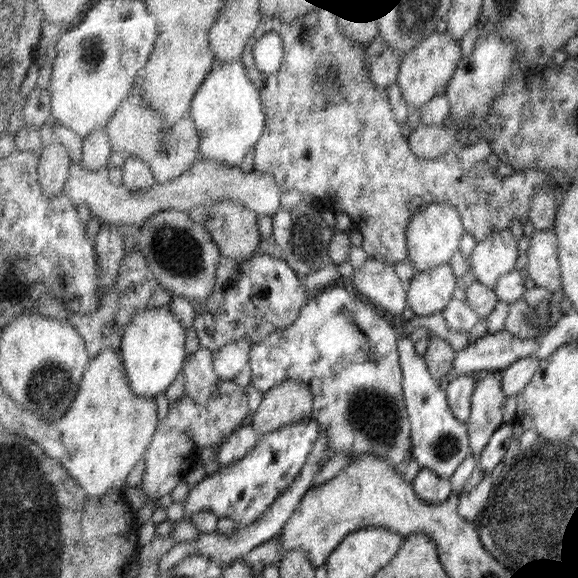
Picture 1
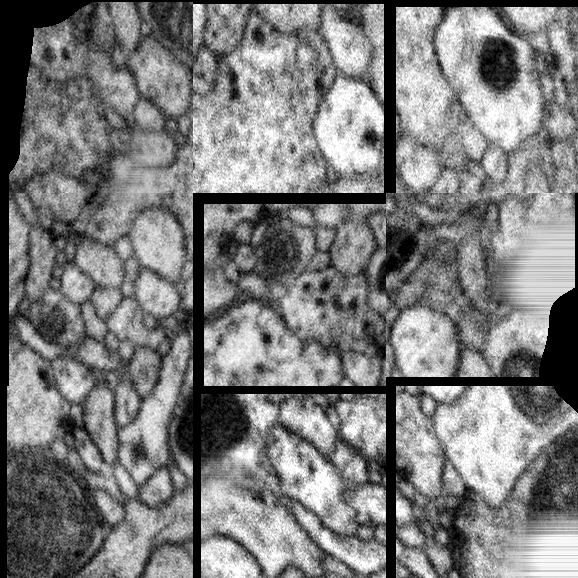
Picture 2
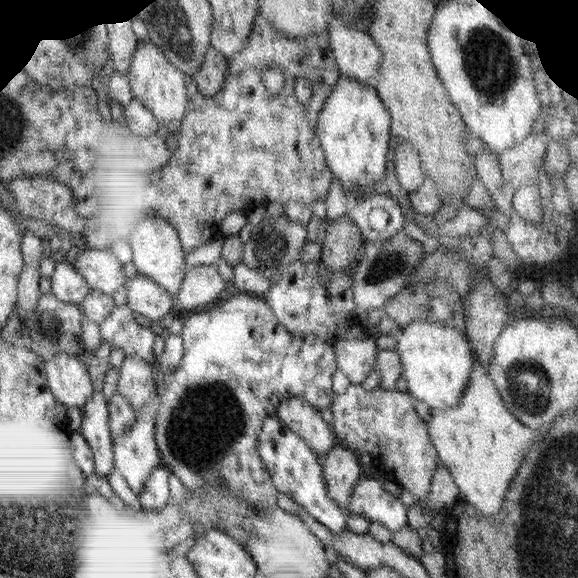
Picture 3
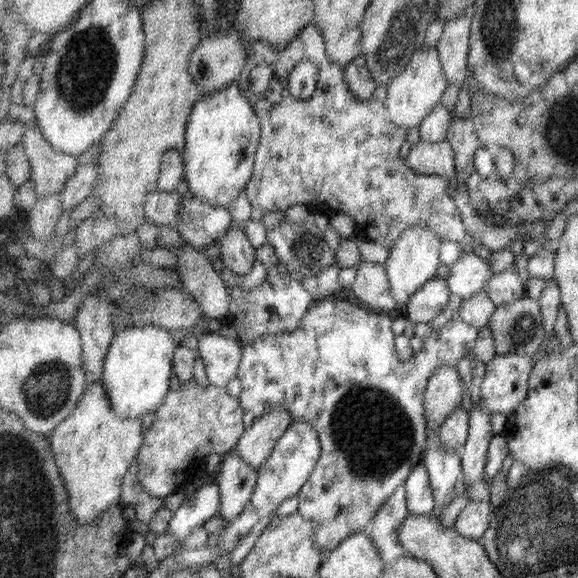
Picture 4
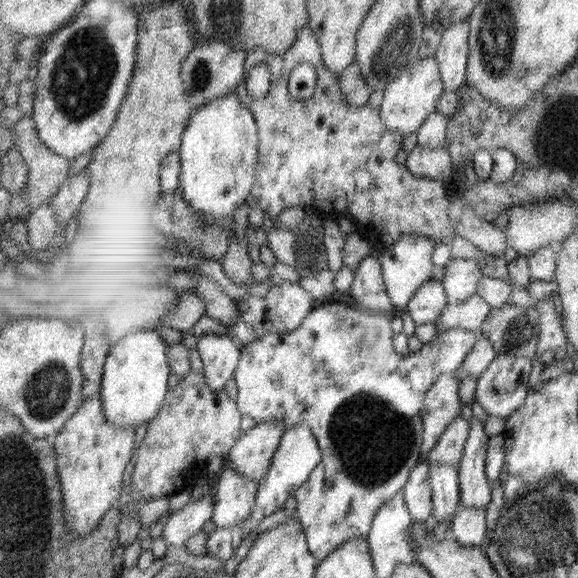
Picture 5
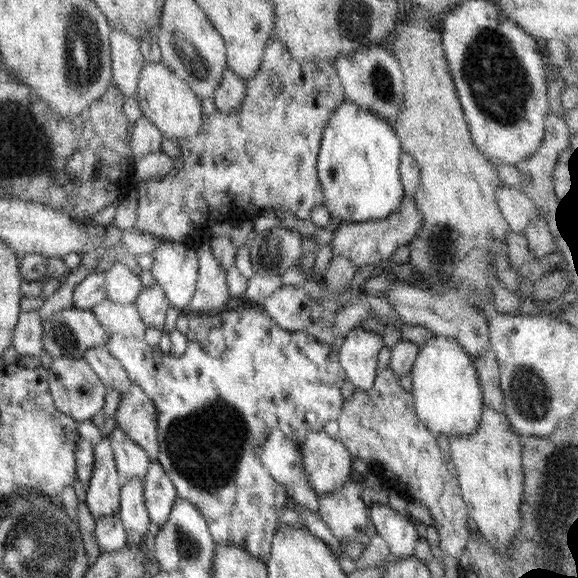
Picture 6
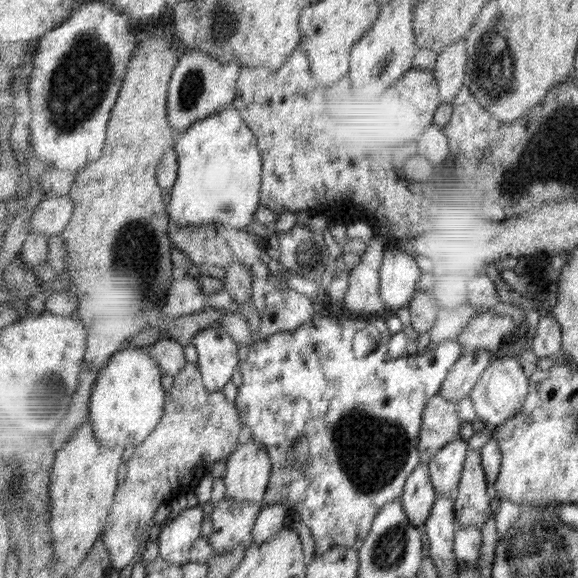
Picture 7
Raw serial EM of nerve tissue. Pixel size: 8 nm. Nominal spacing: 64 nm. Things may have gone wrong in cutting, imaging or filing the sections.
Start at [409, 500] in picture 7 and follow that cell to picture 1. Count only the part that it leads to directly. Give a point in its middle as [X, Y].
[432, 488]

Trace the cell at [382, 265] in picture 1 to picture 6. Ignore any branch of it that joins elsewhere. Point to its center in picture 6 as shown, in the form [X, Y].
[209, 295]

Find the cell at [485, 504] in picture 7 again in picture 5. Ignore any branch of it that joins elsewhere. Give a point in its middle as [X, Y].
[477, 491]

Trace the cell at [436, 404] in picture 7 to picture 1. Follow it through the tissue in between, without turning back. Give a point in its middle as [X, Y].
[441, 357]

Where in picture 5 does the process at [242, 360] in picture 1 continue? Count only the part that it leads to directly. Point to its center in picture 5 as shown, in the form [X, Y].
[221, 354]

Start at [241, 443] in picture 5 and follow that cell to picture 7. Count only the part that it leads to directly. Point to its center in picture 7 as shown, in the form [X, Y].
[247, 478]

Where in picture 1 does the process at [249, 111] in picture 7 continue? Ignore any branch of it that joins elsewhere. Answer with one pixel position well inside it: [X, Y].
[330, 134]

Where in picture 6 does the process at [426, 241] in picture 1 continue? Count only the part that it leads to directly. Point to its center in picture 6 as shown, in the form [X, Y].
[174, 269]

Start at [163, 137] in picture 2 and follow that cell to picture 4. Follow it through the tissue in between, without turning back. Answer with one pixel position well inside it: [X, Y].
[427, 159]

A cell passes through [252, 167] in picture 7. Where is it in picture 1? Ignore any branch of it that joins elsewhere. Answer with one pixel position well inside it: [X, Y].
[228, 111]

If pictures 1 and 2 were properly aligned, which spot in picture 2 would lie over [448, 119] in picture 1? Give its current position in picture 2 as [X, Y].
[137, 121]

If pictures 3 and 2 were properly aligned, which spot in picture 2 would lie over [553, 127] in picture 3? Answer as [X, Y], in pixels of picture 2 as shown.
[563, 134]

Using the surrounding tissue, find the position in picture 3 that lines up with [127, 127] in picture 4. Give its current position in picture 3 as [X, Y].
[450, 127]

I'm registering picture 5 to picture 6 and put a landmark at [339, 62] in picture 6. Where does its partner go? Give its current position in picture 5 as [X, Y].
[238, 62]

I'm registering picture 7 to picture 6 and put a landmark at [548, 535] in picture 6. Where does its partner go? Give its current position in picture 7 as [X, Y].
[29, 535]

